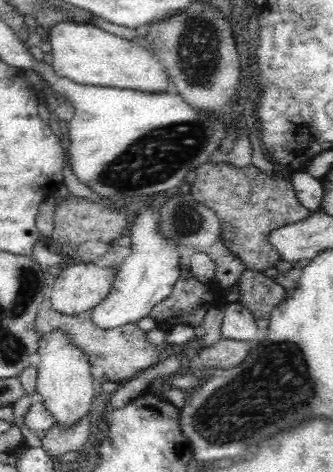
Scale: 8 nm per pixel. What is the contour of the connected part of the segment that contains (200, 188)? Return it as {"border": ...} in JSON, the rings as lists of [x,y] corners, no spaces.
{"border":[[[219,158],[199,166],[195,172],[196,179],[188,191],[192,198],[218,216],[224,246],[244,263],[246,269],[260,271],[280,262],[280,255],[269,241],[269,234],[280,226],[300,222],[310,214],[297,201],[292,183],[276,171],[266,174],[253,164],[232,166]]]}

